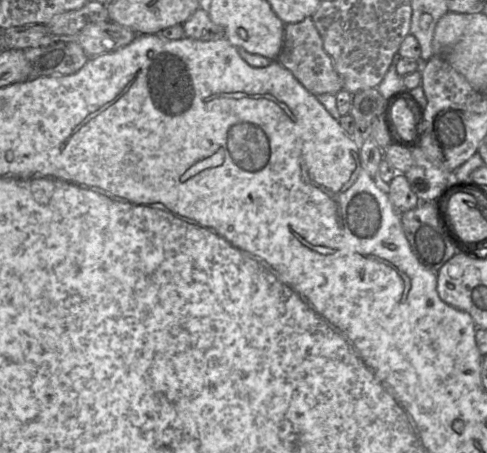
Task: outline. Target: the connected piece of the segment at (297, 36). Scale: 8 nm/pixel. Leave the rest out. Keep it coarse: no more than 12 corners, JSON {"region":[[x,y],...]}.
{"region":[[312,18],[287,24],[275,60],[313,95],[343,82]]}

